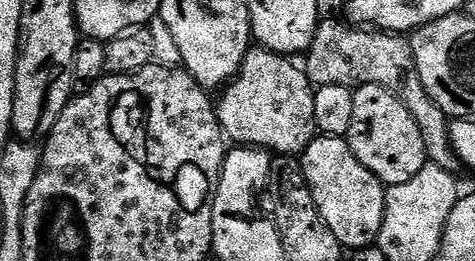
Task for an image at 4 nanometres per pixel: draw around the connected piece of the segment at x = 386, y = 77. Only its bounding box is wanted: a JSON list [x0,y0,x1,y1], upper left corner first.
[303,20,459,171]

